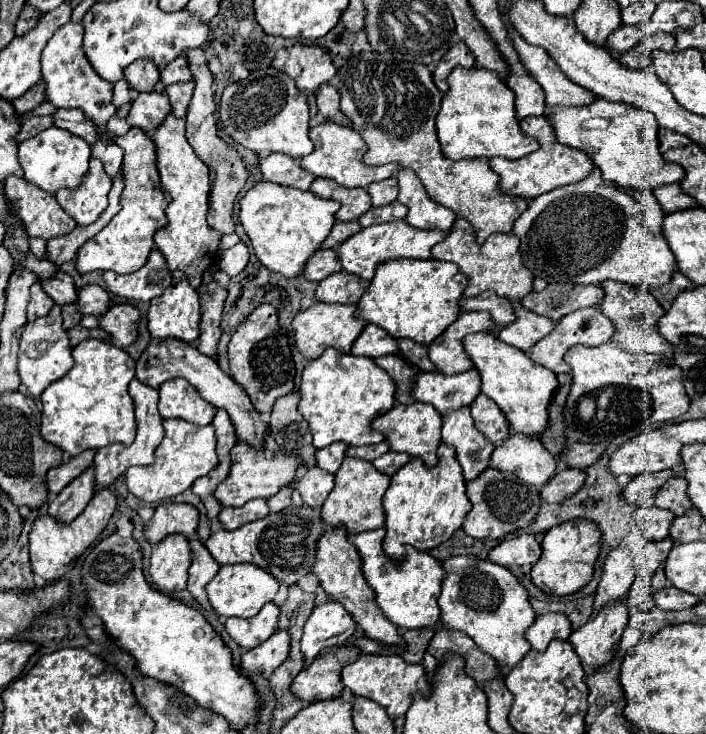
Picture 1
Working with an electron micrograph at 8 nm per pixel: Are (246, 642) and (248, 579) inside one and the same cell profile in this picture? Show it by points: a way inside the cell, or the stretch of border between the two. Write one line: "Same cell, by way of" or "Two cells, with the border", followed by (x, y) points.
Two cells, with the border (223, 620), (232, 617), (242, 619), (253, 618), (253, 616), (256, 616), (261, 611), (265, 604), (273, 601)

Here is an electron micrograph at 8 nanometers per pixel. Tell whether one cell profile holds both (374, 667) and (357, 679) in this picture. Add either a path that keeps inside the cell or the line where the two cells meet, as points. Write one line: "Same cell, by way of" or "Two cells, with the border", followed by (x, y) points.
Same cell, by way of (365, 671)

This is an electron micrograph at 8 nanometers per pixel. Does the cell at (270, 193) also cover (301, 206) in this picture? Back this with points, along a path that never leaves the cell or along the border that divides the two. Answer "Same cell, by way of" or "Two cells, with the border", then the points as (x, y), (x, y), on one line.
Same cell, by way of (286, 200)

